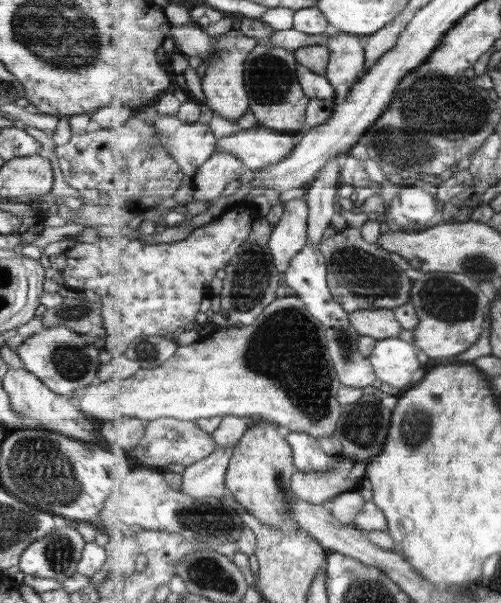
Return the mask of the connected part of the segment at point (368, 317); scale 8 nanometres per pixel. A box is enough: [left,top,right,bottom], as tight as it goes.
[353,307,407,340]

